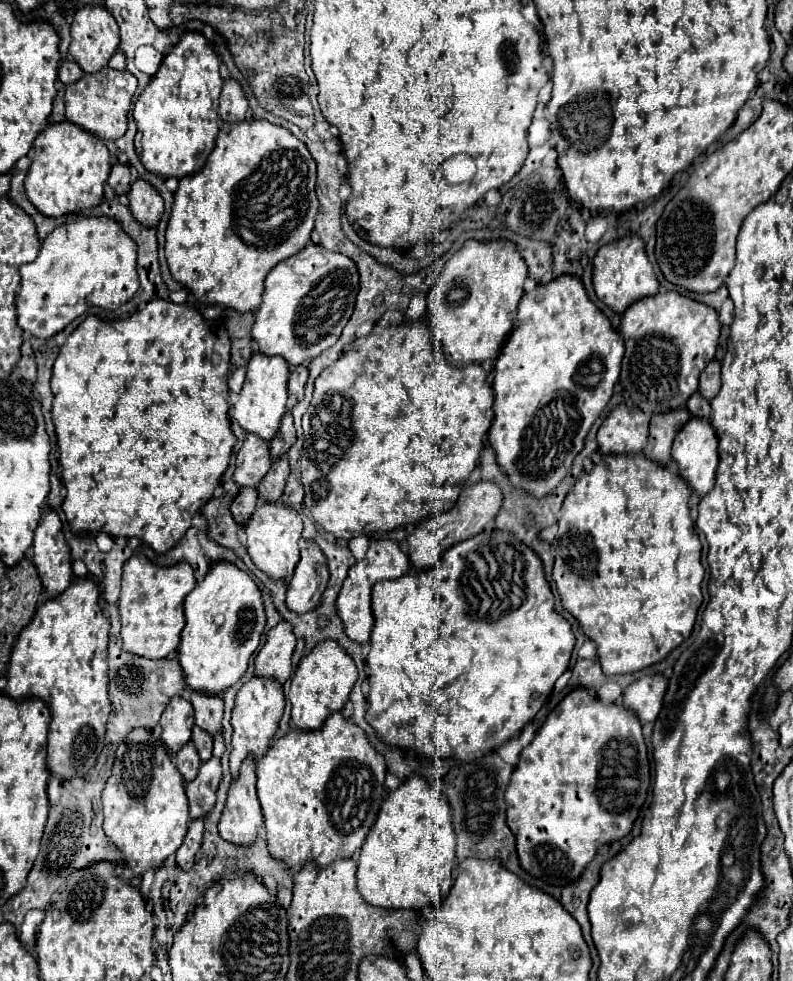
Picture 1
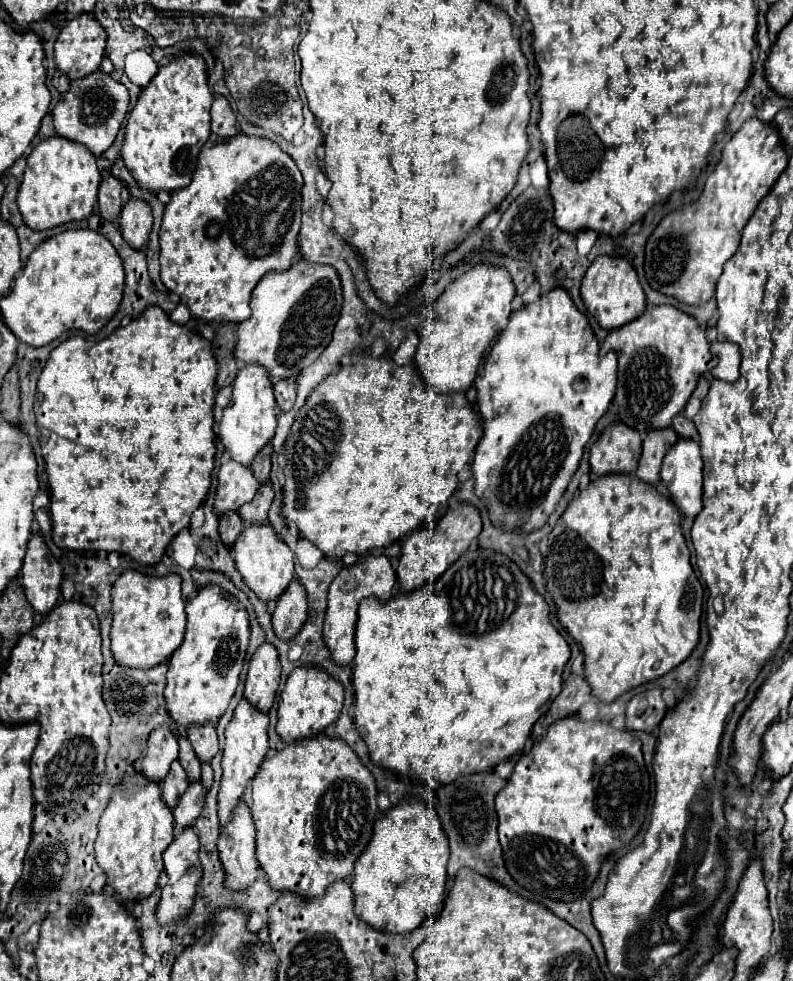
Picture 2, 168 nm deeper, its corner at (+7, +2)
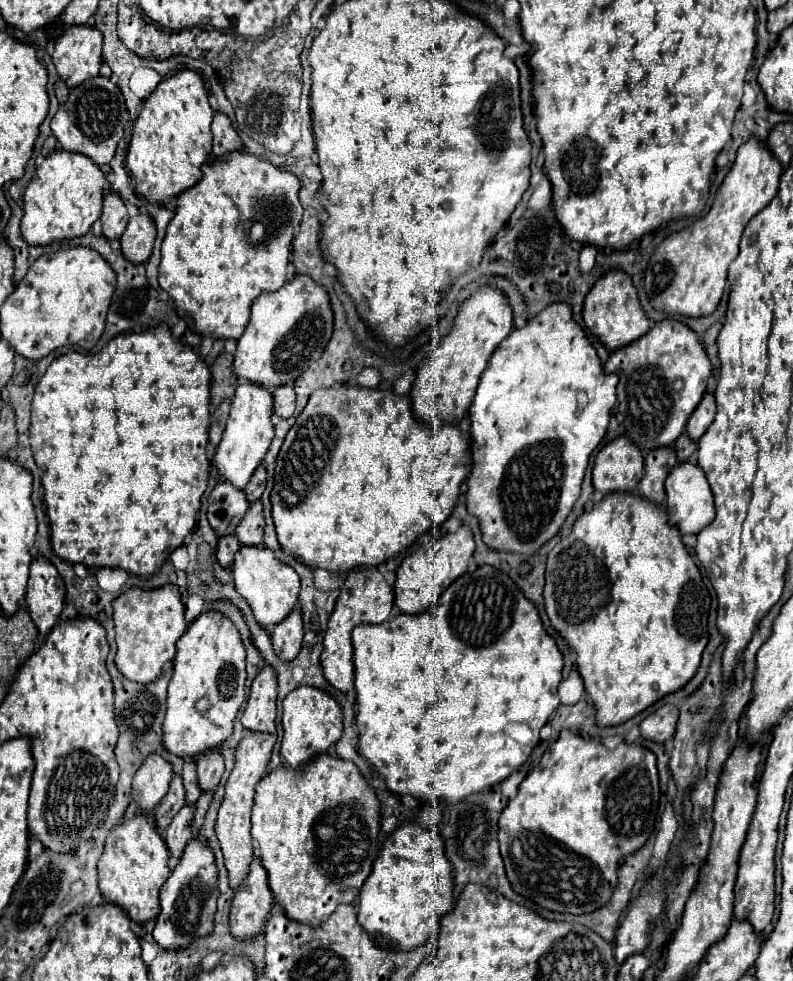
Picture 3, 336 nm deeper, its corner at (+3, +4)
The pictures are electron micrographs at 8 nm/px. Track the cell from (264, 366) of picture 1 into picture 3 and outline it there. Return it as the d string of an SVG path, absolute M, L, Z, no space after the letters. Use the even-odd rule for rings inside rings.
M245 381L237 387L233 395L231 413L223 431L223 439L215 453L215 465L223 479L235 483L237 487L245 487L249 483L253 471L261 465L271 445L271 439L275 437L271 415L273 415L273 395L269 393L267 387L251 381Z

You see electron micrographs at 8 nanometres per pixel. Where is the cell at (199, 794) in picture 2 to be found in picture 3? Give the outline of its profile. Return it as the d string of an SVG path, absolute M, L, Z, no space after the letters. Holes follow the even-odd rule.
M185 805L165 831L165 843L173 861L179 859L187 841L193 839L193 815L195 815L195 805Z

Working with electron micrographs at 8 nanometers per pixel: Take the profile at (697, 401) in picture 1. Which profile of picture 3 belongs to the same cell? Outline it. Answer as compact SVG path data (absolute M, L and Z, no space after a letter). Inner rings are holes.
M683 433L683 435L675 441L675 451L677 451L677 459L679 459L679 461L687 461L687 459L691 459L691 455L697 451L697 443L695 443L687 433Z

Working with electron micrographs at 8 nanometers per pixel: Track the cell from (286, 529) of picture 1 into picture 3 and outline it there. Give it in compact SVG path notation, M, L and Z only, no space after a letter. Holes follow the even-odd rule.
M265 545L259 547L241 547L235 555L233 561L233 577L235 577L235 587L241 593L241 597L247 599L251 605L255 619L259 625L269 627L287 617L287 613L295 607L297 595L299 595L299 575L297 571L279 561L271 549Z

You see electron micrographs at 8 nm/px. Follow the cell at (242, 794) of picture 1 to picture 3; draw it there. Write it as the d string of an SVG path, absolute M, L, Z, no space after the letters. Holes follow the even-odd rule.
M255 857L251 871L247 873L245 885L233 889L231 899L231 933L239 939L255 935L263 929L273 903L271 889L267 887L267 871Z

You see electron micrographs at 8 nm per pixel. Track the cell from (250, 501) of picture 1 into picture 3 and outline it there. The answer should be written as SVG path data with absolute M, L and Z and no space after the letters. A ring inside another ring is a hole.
M223 535L219 539L219 547L217 547L217 559L223 567L231 567L235 553L239 551L239 541L235 539L235 535Z

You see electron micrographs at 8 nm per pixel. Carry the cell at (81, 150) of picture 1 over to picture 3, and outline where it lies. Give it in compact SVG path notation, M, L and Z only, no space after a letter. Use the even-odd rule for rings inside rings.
M55 149L43 159L43 163L35 171L35 177L29 181L25 189L25 195L23 195L25 215L21 219L23 239L31 245L47 245L53 241L63 241L63 239L85 235L91 229L91 225L101 217L101 199L103 199L105 185L107 185L105 175L87 155L65 151L65 149Z

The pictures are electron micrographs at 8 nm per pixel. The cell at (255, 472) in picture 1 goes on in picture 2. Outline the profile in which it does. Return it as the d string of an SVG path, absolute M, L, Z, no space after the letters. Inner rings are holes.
M223 461L217 473L217 481L219 483L213 509L219 517L249 503L259 489L259 483L255 481L255 477L251 477L251 469L243 469L243 465L239 465L237 461Z

